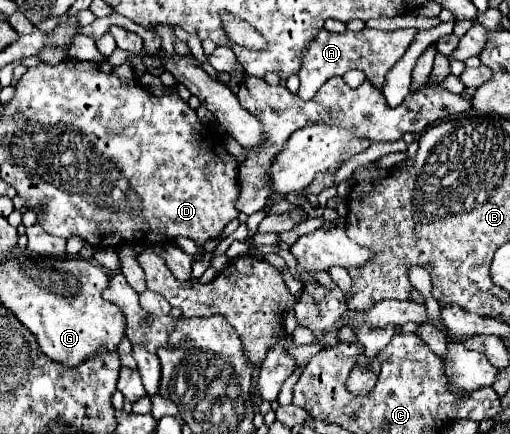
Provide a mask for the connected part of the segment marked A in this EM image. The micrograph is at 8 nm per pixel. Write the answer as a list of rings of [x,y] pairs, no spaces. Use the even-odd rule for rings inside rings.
[[[322,29],[316,39],[310,43],[308,51],[304,53],[302,67],[298,71],[300,77],[300,91],[298,95],[308,101],[316,95],[316,91],[336,75],[344,75],[350,69],[360,69],[366,73],[368,81],[382,89],[386,73],[400,61],[400,57],[408,51],[410,43],[416,37],[416,29],[396,29],[396,31],[372,31],[372,29],[362,29],[358,33],[354,31],[344,31],[344,33],[330,33]]]

